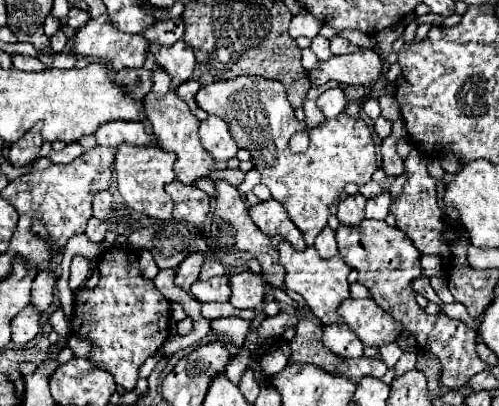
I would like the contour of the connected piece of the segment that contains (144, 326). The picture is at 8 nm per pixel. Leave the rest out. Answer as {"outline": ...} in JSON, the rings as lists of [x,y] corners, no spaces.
{"outline":[[[114,245],[98,257],[100,281],[94,289],[74,291],[74,313],[70,329],[78,337],[94,343],[90,359],[96,367],[108,371],[118,385],[134,389],[138,367],[158,353],[170,335],[170,301],[146,279],[138,265],[138,253],[128,245]]]}

